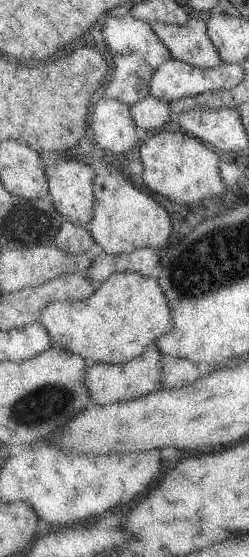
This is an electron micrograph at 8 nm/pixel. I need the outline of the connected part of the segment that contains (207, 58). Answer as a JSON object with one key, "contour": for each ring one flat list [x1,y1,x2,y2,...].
{"contour":[[206,18,189,19,181,26,163,21,155,21,152,25,161,40,172,49,175,59,199,68,215,68,223,62,219,49,208,35]]}

